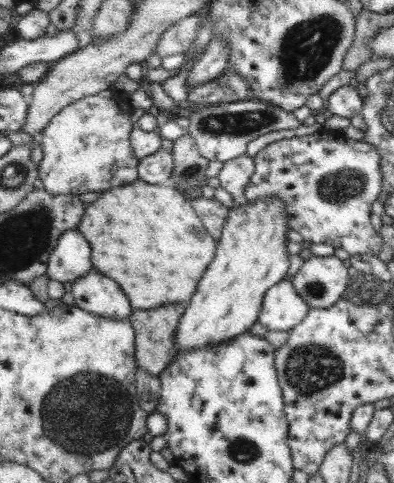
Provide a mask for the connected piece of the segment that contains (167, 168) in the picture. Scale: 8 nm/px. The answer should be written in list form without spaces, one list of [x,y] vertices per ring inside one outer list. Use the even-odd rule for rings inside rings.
[[[160,148],[156,153],[140,158],[137,167],[138,177],[152,185],[167,185],[172,177],[174,157],[172,153]]]

